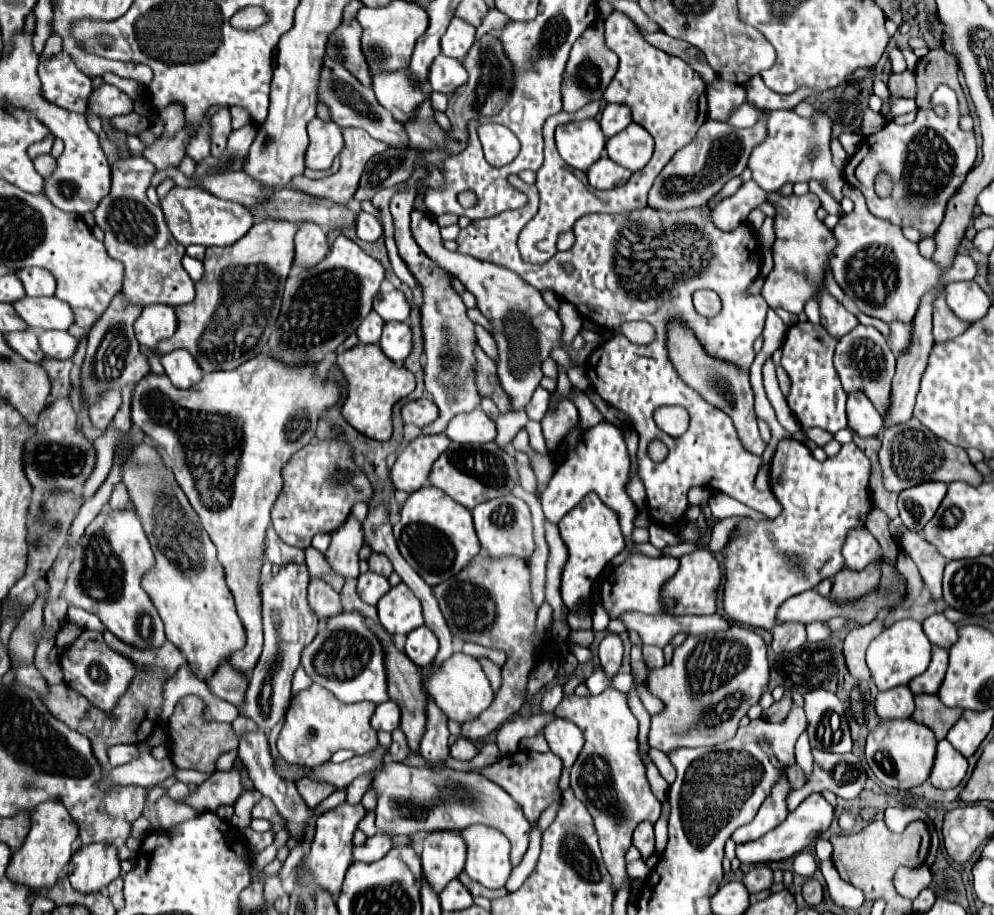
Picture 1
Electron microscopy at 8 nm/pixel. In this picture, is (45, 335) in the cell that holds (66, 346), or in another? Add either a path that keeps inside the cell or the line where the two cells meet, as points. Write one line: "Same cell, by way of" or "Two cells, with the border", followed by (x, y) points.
Same cell, by way of (57, 337)

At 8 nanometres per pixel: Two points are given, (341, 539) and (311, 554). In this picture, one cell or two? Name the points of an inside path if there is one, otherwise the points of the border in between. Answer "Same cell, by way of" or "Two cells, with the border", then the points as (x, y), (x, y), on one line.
Two cells, with the border (323, 553), (325, 563), (329, 564), (329, 567), (332, 568), (332, 572), (335, 572), (338, 576), (341, 576), (341, 579), (344, 579), (345, 581)

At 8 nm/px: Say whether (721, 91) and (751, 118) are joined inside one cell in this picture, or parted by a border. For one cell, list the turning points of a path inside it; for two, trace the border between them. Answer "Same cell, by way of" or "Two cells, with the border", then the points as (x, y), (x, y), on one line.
Two cells, with the border (727, 122), (729, 118), (729, 113), (732, 113), (732, 110), (735, 107), (739, 106), (741, 103), (747, 101)

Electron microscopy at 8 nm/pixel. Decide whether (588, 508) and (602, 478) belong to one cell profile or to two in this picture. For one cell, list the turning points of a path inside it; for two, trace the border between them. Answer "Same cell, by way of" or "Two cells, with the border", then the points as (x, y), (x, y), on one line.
Two cells, with the border (563, 518), (572, 508), (578, 506), (584, 499), (584, 496), (587, 496), (590, 492), (598, 494), (600, 500), (616, 514)

